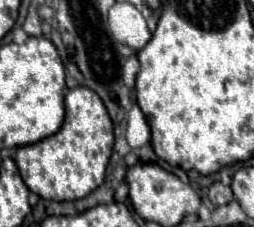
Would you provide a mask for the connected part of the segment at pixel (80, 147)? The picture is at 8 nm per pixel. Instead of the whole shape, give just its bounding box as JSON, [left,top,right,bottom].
[16,87,114,201]

